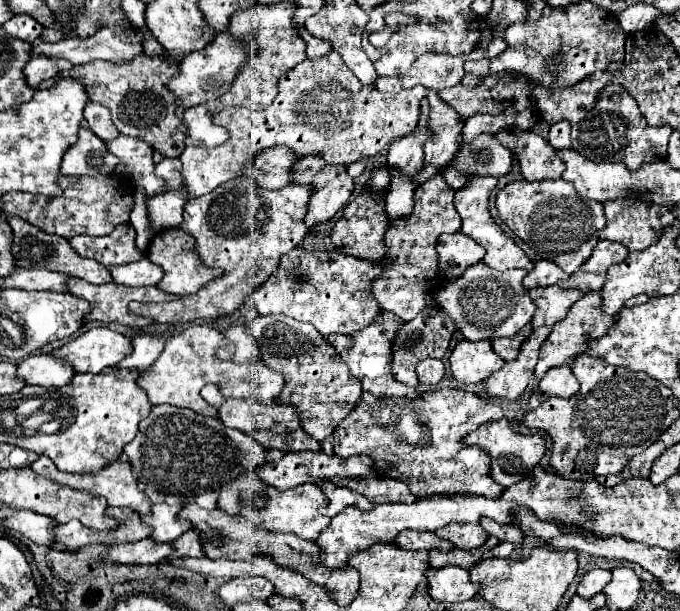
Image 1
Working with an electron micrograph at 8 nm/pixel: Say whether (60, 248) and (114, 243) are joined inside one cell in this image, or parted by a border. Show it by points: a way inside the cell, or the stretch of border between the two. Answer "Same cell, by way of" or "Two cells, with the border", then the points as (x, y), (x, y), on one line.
Two cells, with the border (69, 240), (72, 249), (76, 253), (79, 253), (82, 257), (96, 260), (98, 263), (109, 268)

